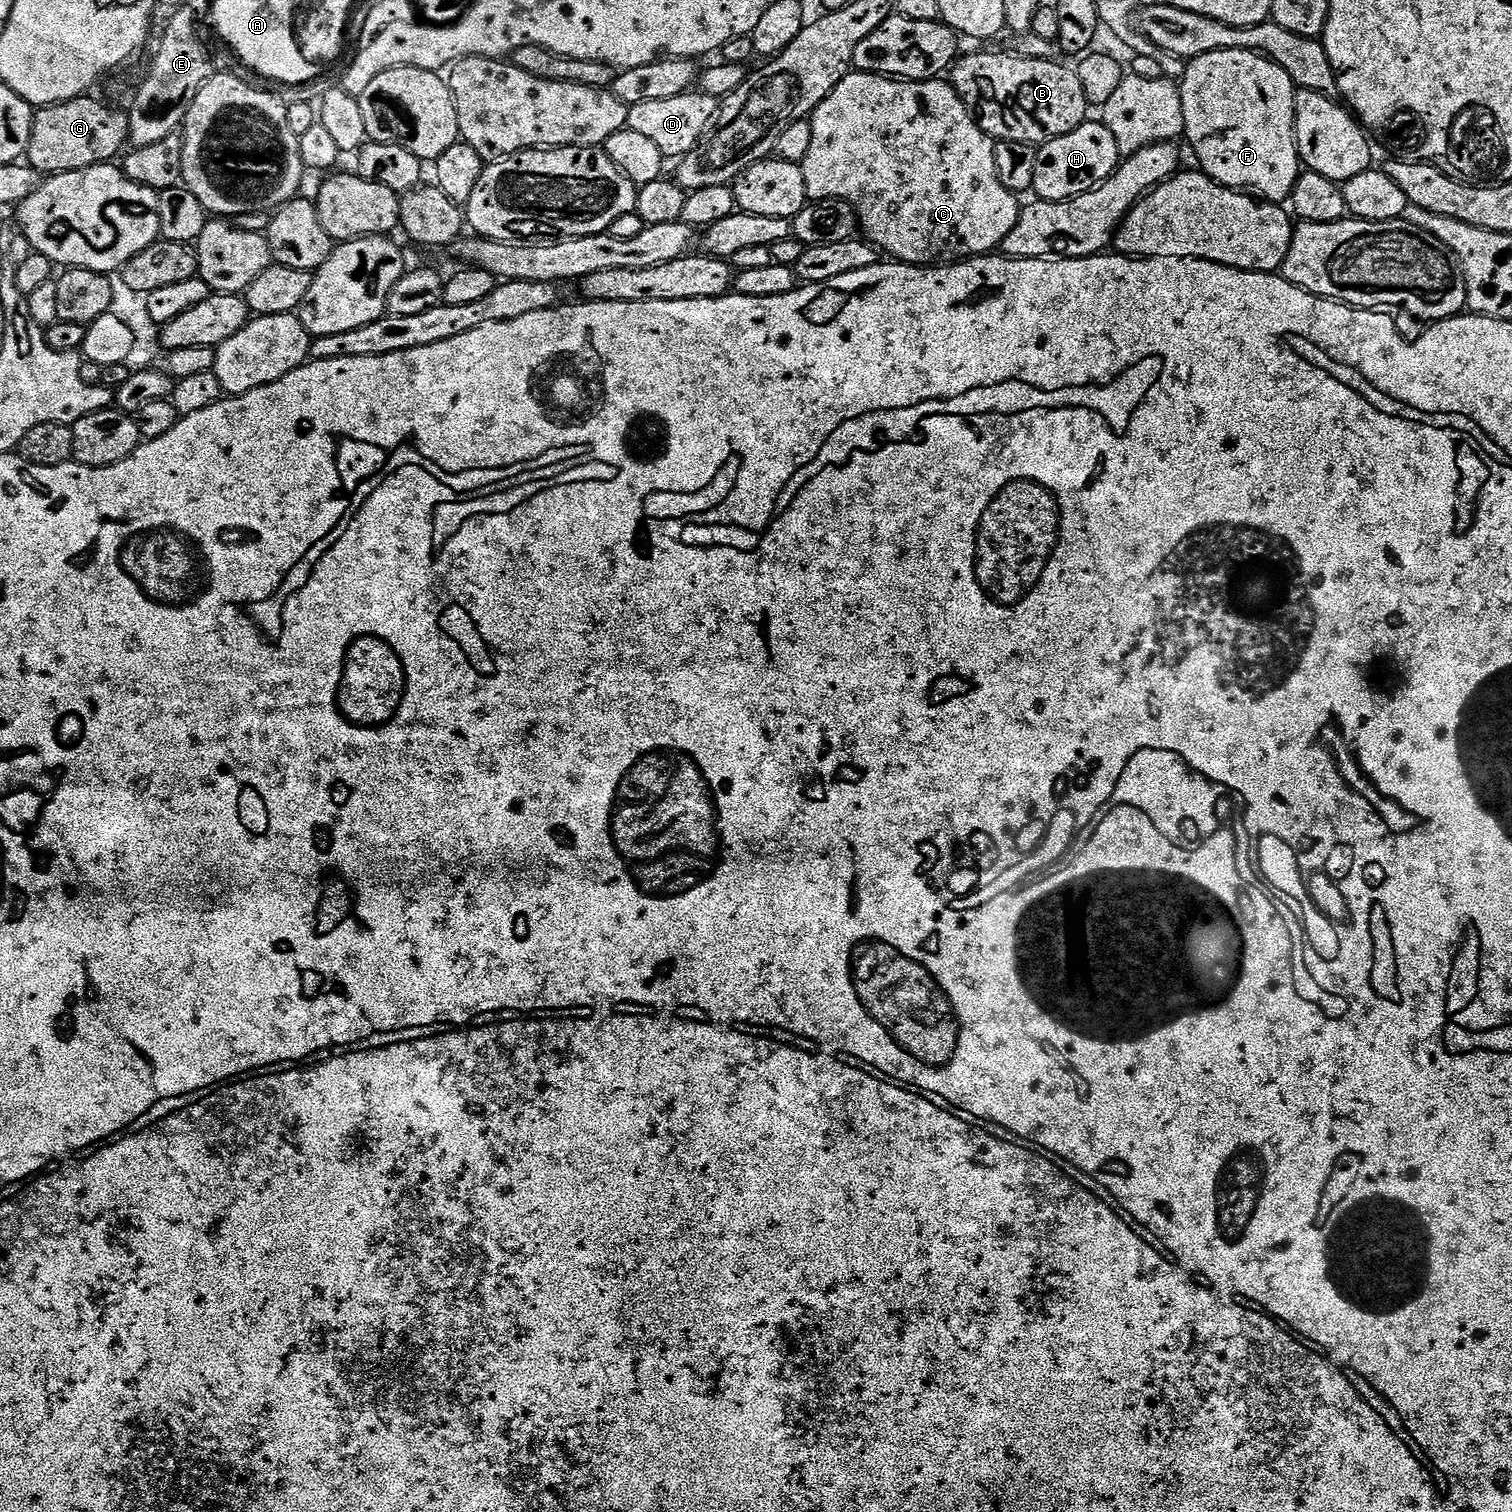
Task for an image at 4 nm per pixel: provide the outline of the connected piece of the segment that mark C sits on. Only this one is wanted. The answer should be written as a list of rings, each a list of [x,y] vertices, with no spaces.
[[[853,70],[848,73],[846,78],[842,78],[842,82],[838,82],[838,86],[834,86],[832,93],[817,106],[810,119],[812,121],[810,150],[802,165],[809,201],[848,201],[856,212],[859,227],[862,232],[863,230],[865,232],[863,235],[875,244],[881,253],[889,252],[892,255],[889,257],[917,266],[924,266],[929,262],[948,262],[953,258],[975,258],[999,249],[1003,245],[1006,234],[1010,234],[1010,230],[1014,230],[1020,217],[1022,204],[1021,201],[1016,201],[1019,200],[1017,193],[1006,190],[1006,186],[1002,186],[1002,182],[998,182],[998,170],[994,166],[994,150],[997,141],[982,131],[972,111],[965,106],[951,83],[940,78],[934,80],[885,78],[875,76],[872,72]]]

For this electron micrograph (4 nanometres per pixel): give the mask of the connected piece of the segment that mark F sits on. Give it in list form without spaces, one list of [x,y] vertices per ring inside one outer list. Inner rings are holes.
[[[1218,49],[1210,53],[1204,53],[1187,61],[1184,74],[1178,80],[1180,90],[1180,101],[1182,102],[1182,118],[1184,119],[1183,139],[1188,139],[1188,144],[1192,147],[1192,152],[1196,155],[1199,171],[1211,180],[1217,180],[1224,188],[1235,188],[1237,190],[1247,190],[1257,197],[1268,202],[1284,202],[1291,197],[1296,179],[1300,177],[1302,171],[1302,161],[1296,149],[1296,138],[1294,129],[1296,127],[1296,94],[1297,87],[1292,83],[1289,74],[1280,65],[1276,65],[1268,57],[1251,52],[1246,49]]]

